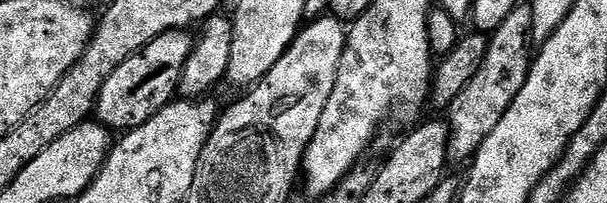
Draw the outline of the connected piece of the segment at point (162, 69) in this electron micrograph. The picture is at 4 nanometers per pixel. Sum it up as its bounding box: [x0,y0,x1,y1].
[95,30,194,133]

